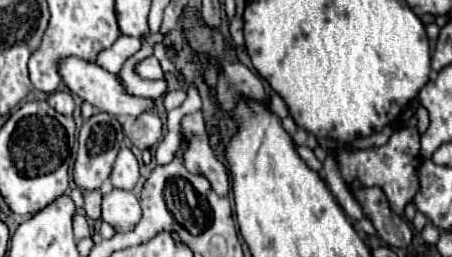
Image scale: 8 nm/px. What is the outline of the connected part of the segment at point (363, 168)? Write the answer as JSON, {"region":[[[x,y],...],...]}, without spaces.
{"region":[[[401,128],[397,130],[385,146],[369,148],[369,150],[339,150],[335,152],[335,160],[339,164],[339,170],[343,174],[343,180],[347,184],[353,182],[353,178],[359,178],[363,186],[379,186],[393,208],[393,212],[403,214],[403,208],[407,202],[413,200],[413,196],[419,190],[417,182],[417,166],[421,162],[419,154],[419,132],[417,128]]]}

